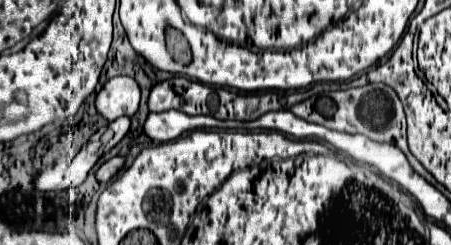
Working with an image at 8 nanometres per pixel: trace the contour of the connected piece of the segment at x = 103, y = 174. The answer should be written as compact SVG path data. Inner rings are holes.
M116 156L116 158L112 158L112 160L106 160L98 170L96 170L96 180L98 180L98 184L106 184L120 168L122 168L122 164L124 164L124 158L122 156Z

